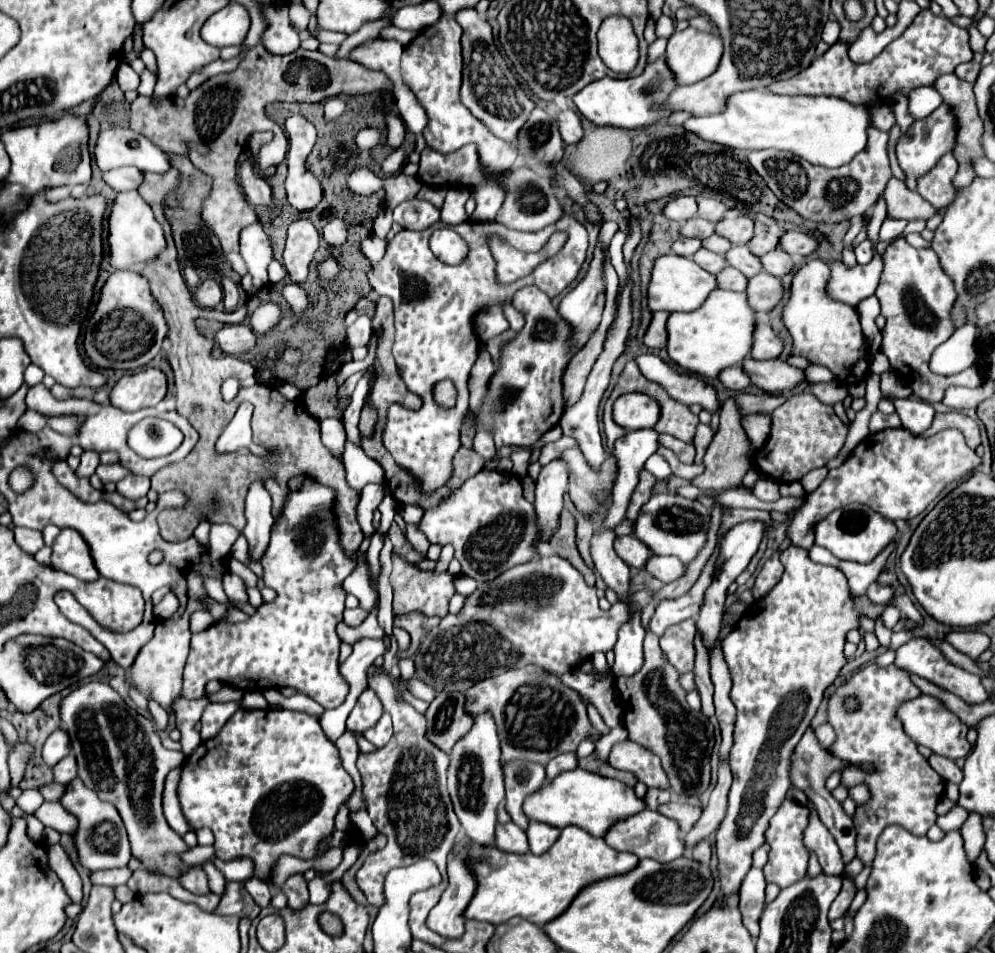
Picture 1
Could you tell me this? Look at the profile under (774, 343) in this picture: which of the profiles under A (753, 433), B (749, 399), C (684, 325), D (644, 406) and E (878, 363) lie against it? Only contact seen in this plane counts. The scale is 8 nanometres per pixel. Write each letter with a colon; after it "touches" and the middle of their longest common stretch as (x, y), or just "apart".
A: apart
B: apart
C: touches (752, 335)
D: apart
E: apart

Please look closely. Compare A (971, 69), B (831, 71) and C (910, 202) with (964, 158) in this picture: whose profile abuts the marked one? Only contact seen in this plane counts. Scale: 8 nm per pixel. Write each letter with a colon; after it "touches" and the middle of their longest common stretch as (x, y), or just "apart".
A: touches (962, 78)
B: touches (940, 76)
C: apart

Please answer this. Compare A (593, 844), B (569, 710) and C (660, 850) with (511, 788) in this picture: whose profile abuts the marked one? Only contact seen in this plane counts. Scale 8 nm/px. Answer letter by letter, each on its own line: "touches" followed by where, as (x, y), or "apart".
A: apart
B: touches (525, 759)
C: apart

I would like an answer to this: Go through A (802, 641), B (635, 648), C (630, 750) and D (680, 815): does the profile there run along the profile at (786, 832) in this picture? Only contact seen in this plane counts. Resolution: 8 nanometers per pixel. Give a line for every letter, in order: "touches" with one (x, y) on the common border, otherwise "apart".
A: touches (770, 819)
B: apart
C: apart
D: apart

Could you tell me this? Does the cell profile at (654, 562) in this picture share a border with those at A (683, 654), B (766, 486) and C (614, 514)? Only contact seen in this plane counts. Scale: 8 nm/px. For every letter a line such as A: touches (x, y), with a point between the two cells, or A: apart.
A: apart
B: apart
C: apart

